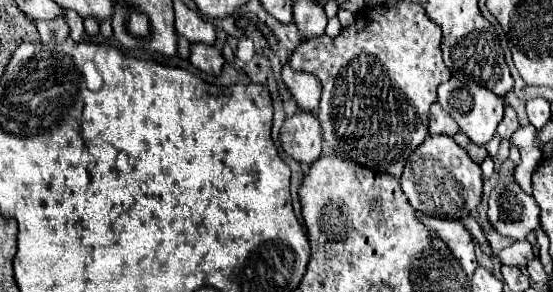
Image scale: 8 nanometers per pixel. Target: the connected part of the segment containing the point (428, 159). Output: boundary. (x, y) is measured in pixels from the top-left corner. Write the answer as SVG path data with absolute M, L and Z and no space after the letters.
M427 136L427 140L409 156L399 182L409 204L433 218L459 220L481 204L481 166L475 164L451 136Z

